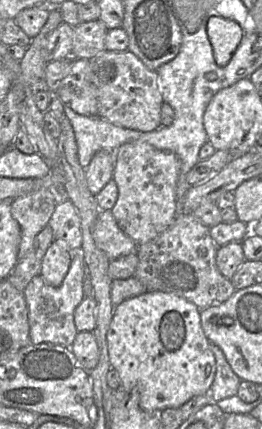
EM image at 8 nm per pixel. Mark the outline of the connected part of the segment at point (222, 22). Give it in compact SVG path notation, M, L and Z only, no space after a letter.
M212 16L208 20L207 33L216 64L225 67L240 44L243 29L234 20Z

